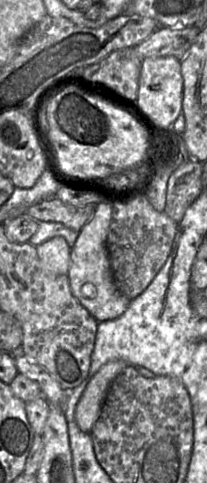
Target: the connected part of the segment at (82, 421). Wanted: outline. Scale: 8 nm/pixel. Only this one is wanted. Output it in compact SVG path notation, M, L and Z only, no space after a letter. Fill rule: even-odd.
M123 360L104 364L90 379L76 405L74 418L79 429L90 434L112 381L128 366Z

